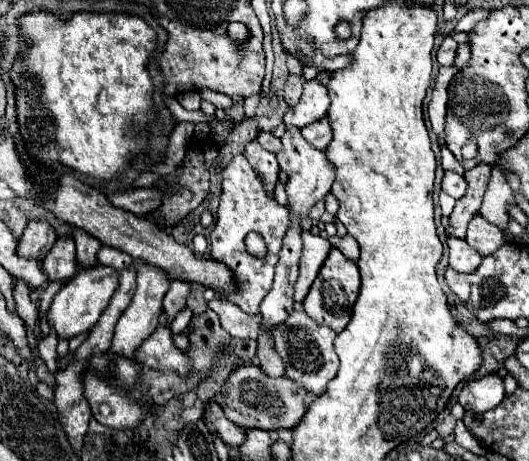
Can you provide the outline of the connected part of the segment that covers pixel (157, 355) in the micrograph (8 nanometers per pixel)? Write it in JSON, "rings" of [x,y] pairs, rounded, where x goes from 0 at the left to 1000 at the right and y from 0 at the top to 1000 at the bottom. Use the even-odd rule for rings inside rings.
{"rings":[[[301,705],[255,761],[255,779],[285,800],[319,805],[331,800],[342,813],[357,809],[361,783],[346,761],[338,761],[323,740],[323,718]]]}

